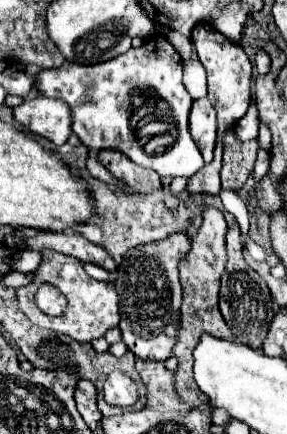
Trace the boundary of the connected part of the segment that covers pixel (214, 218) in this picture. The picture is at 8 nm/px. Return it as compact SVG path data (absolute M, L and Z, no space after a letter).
M205 206L203 208L203 224L199 226L199 230L191 236L191 250L185 254L185 258L179 262L179 278L181 278L181 286L183 286L183 304L181 304L181 326L177 332L177 342L173 348L173 354L179 360L179 368L177 368L177 392L179 396L189 404L189 406L197 406L207 402L207 396L197 388L195 380L193 380L193 348L199 342L199 336L203 332L213 334L215 338L223 338L223 340L235 340L235 336L231 334L229 326L225 324L219 308L217 308L217 296L219 296L219 278L225 270L225 262L227 262L227 252L225 252L225 230L227 230L227 222L223 218L223 212L215 206Z

